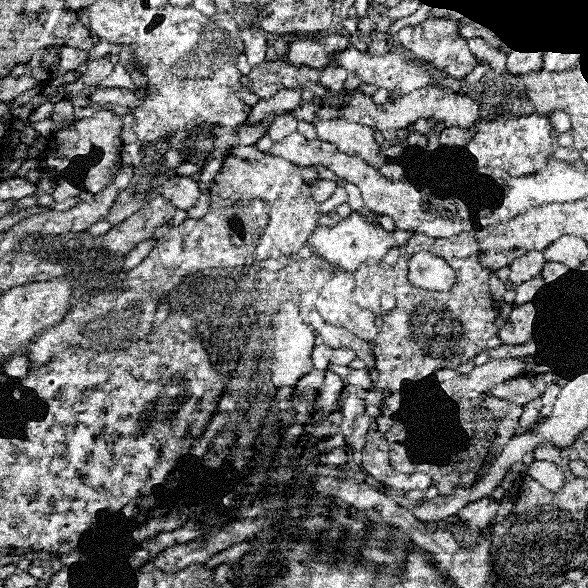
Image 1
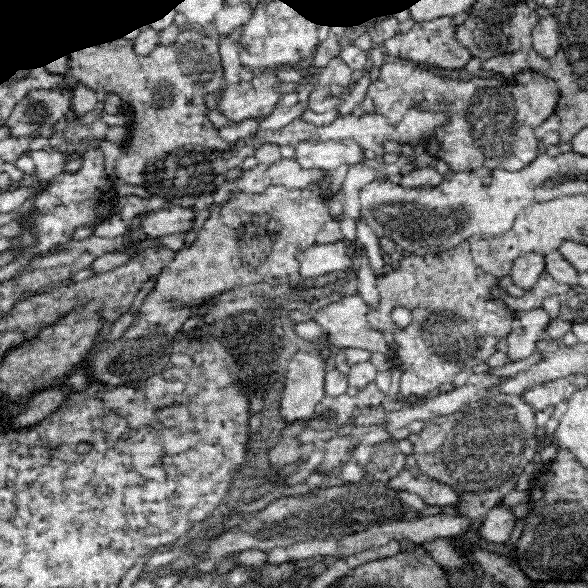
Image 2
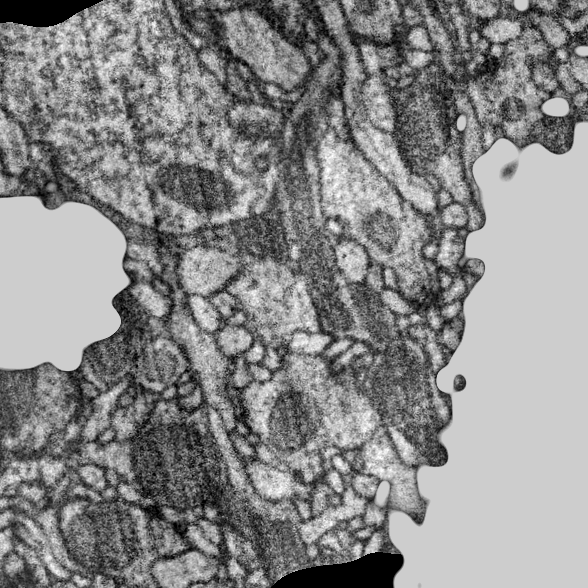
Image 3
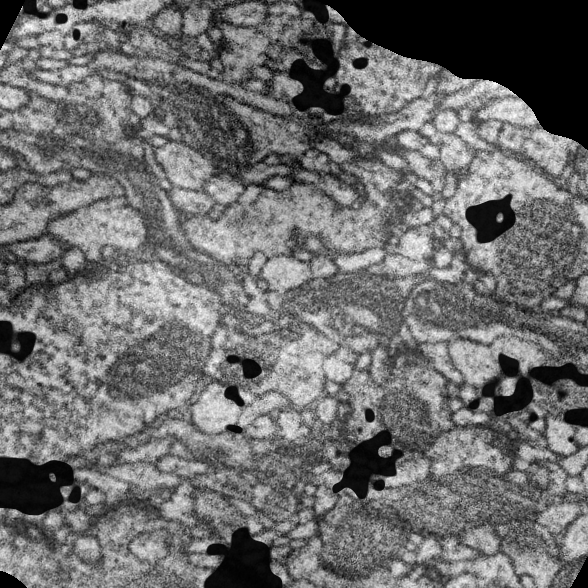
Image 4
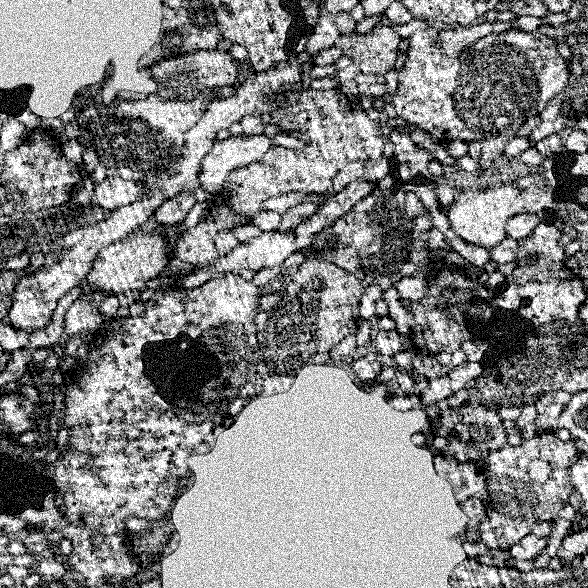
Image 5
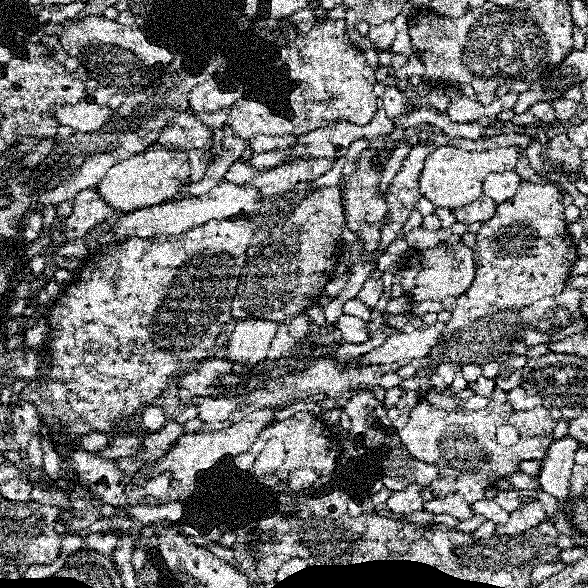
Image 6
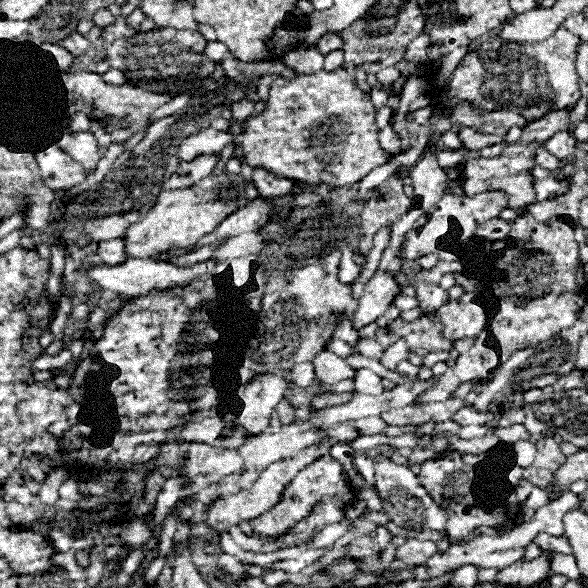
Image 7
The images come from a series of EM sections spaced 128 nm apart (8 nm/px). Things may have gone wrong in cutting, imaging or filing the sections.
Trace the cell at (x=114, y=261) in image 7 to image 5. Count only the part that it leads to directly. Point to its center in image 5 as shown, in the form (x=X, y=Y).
(x=83, y=315)

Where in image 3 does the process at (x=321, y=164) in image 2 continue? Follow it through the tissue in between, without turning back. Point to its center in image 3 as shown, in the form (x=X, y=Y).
(x=451, y=250)

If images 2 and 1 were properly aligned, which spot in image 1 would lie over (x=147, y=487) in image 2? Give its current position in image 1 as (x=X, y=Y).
(x=123, y=450)

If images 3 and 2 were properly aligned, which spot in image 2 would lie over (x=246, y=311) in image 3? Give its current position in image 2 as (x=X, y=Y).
(x=340, y=370)

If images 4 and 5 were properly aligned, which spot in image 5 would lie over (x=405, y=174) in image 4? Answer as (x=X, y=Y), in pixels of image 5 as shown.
(x=339, y=94)

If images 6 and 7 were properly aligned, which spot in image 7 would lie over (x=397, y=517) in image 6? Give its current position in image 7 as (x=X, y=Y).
(x=417, y=559)

